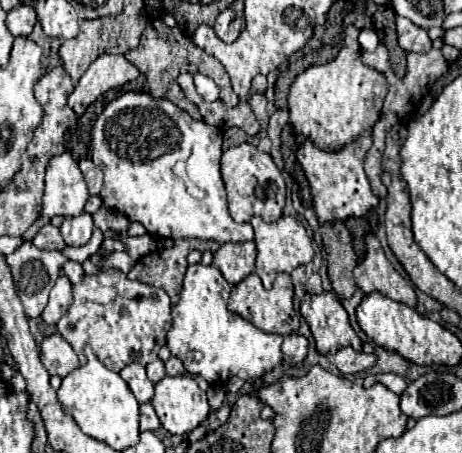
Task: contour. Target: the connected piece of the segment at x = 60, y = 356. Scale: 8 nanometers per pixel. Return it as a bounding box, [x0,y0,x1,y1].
[40,334,80,378]

